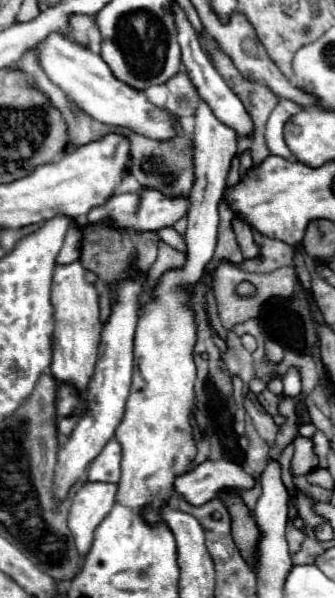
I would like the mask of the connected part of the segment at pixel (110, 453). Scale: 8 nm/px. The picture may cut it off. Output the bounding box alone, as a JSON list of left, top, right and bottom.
[87,439,121,483]

